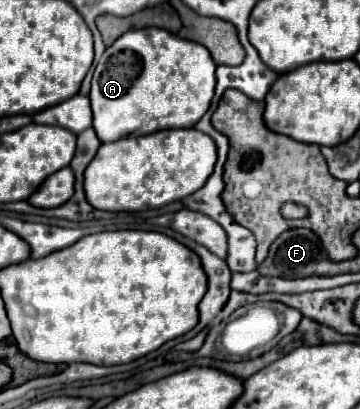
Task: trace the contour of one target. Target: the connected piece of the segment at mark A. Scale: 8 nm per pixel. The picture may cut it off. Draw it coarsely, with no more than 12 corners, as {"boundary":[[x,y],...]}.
{"boundary":[[132,29],[90,89],[102,143],[194,127],[216,63],[200,43]]}

